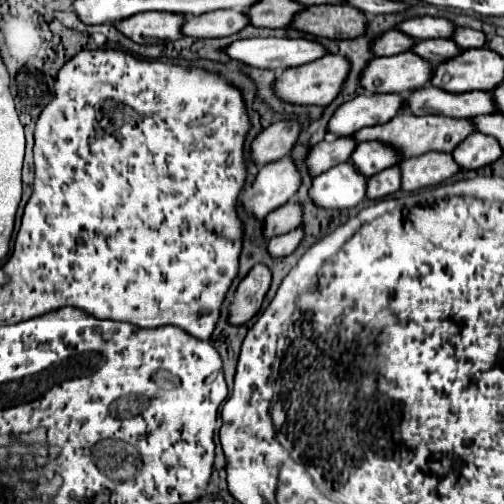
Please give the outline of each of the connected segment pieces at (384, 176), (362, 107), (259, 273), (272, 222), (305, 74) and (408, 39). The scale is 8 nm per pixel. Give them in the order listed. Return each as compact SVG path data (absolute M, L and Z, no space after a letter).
M393 166L393 168L387 168L387 170L379 172L377 176L369 178L367 198L377 200L377 198L385 198L389 194L395 194L399 190L401 190L401 168Z
M359 94L357 98L341 104L331 122L329 132L337 136L353 136L353 132L389 122L403 110L405 98L401 94Z
M257 264L251 268L251 272L241 280L235 300L231 304L229 322L231 324L243 324L251 320L257 310L261 308L261 302L265 298L265 292L271 286L271 270L265 264Z
M287 202L283 206L279 206L277 210L273 210L271 214L267 214L265 218L265 236L279 236L285 234L289 230L293 230L295 226L299 226L303 222L303 206L301 202Z
M329 54L323 56L321 60L315 60L313 64L305 64L299 68L289 68L283 72L283 76L279 76L275 90L279 94L279 98L283 98L285 102L291 104L319 104L319 106L329 106L341 92L343 82L347 80L351 70L351 62L345 56L339 54Z
M389 30L379 38L375 38L371 50L377 56L393 56L393 54L407 52L409 48L413 48L413 44L417 44L413 36L407 36L405 32L399 32L399 30Z

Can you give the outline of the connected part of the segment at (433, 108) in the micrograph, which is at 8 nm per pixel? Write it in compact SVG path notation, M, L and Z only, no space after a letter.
M435 86L419 88L407 98L407 108L415 116L441 114L453 118L475 118L481 114L495 114L497 104L491 92L465 92L453 94Z

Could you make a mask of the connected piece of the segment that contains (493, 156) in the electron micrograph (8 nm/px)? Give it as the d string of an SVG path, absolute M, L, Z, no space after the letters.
M473 132L473 136L467 136L455 150L453 158L463 170L475 170L481 166L487 166L503 156L503 150L499 142L493 136Z

